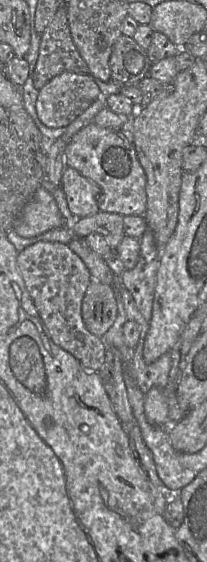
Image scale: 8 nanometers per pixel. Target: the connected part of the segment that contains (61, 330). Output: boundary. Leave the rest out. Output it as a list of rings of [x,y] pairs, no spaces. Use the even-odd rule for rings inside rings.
[[[38,241],[18,252],[17,265],[50,338],[73,354],[84,368],[98,372],[105,361],[106,345],[101,337],[88,330],[82,318],[82,301],[92,280],[91,273],[83,260],[67,244]]]

